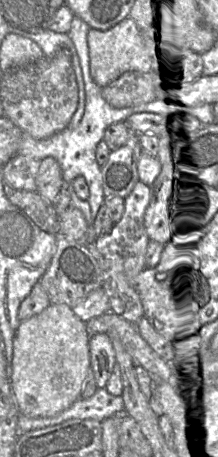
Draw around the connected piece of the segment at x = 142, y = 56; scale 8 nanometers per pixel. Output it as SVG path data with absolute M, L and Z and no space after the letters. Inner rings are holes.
M130 17L108 30L90 28L87 35L90 59L90 74L99 87L105 87L127 71L153 74L152 66L144 47L140 30Z

